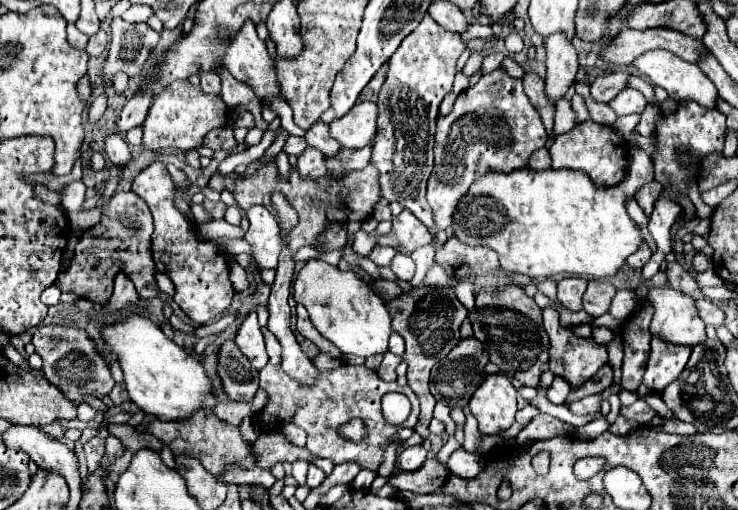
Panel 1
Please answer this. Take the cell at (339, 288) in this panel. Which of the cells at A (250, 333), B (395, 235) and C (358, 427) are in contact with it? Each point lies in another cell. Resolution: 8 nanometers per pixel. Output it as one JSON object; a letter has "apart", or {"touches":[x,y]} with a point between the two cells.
{"A":"apart","B":"apart","C":"apart"}

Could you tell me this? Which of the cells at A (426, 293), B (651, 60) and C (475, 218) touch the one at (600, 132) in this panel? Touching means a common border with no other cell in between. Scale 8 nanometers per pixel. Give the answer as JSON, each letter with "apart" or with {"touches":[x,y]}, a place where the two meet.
{"A":"apart","B":"apart","C":{"touches":[589,175]}}

